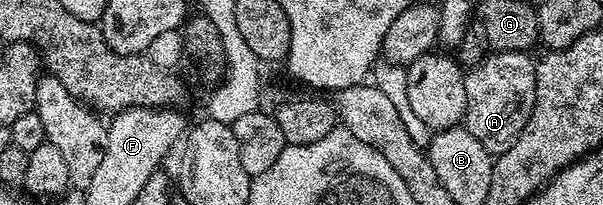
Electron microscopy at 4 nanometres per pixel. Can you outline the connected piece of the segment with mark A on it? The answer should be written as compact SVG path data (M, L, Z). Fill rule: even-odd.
M496 51L465 74L467 108L463 127L494 158L515 144L534 110L537 62L531 57L526 51Z

